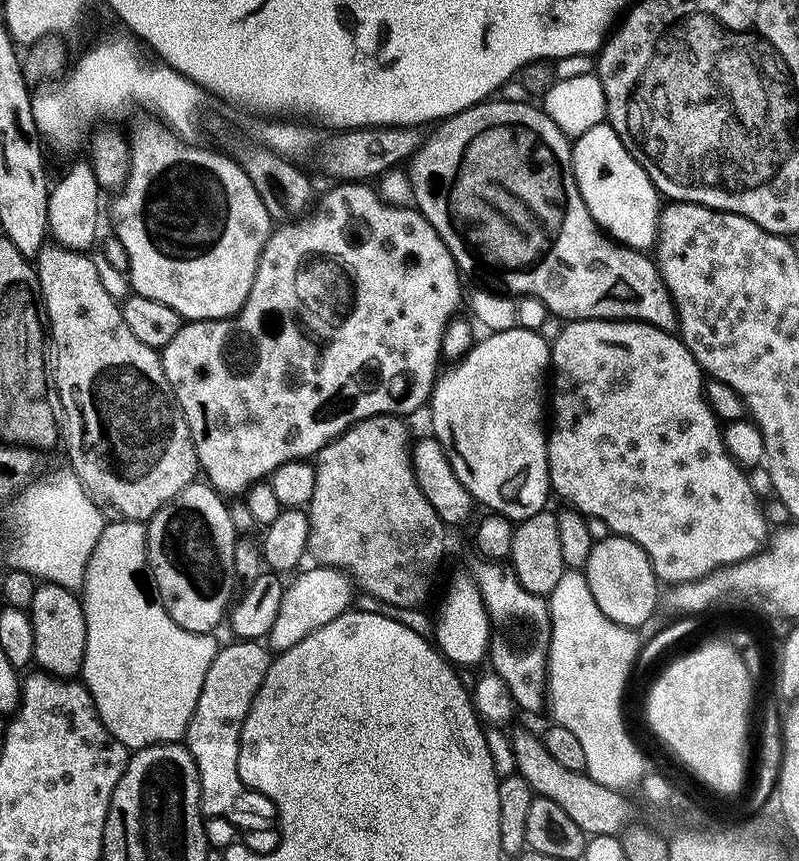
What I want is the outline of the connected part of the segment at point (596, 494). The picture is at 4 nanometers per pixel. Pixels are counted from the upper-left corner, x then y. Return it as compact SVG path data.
M574 320L563 325L564 329L550 344L550 368L556 377L550 384L556 389L550 392L550 431L548 437L548 482L553 493L556 492L585 518L601 520L609 533L628 536L650 558L656 572L657 581L668 586L685 584L690 580L701 580L713 572L753 559L761 551L764 540L765 513L761 503L756 502L756 492L747 480L745 469L739 466L724 447L724 437L716 413L705 396L705 373L690 354L679 335L656 328L652 324L631 320Z

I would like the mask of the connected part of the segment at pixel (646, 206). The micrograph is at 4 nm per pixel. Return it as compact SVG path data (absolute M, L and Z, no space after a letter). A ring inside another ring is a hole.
M607 122L594 125L575 137L572 169L586 210L590 210L597 224L613 240L637 250L651 249L657 243L662 197L654 182L650 182L646 170L638 166L630 150L622 146L622 138L618 138Z

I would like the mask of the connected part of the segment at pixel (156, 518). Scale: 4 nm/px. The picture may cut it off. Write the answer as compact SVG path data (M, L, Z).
M193 482L165 508L159 508L146 524L155 595L182 630L211 633L233 603L232 587L238 584L234 566L238 541L232 512L224 503L225 497L211 484Z

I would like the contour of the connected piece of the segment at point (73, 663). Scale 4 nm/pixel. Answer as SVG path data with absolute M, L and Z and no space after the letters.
M44 582L39 585L30 605L34 626L35 663L43 671L61 678L72 678L81 671L86 646L86 618L82 600L71 588Z

